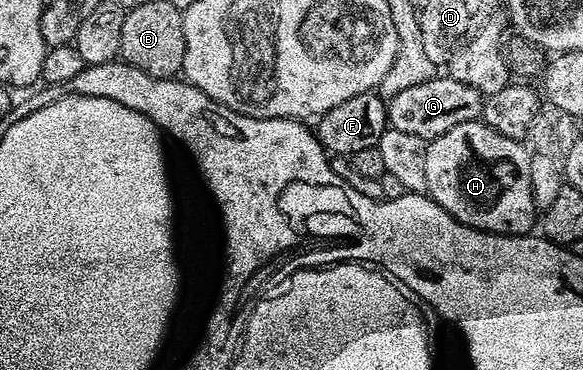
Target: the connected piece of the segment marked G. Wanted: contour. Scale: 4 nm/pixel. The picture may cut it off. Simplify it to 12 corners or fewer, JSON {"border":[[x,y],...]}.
{"border":[[448,74],[387,100],[388,127],[428,142],[478,119],[483,97]]}

